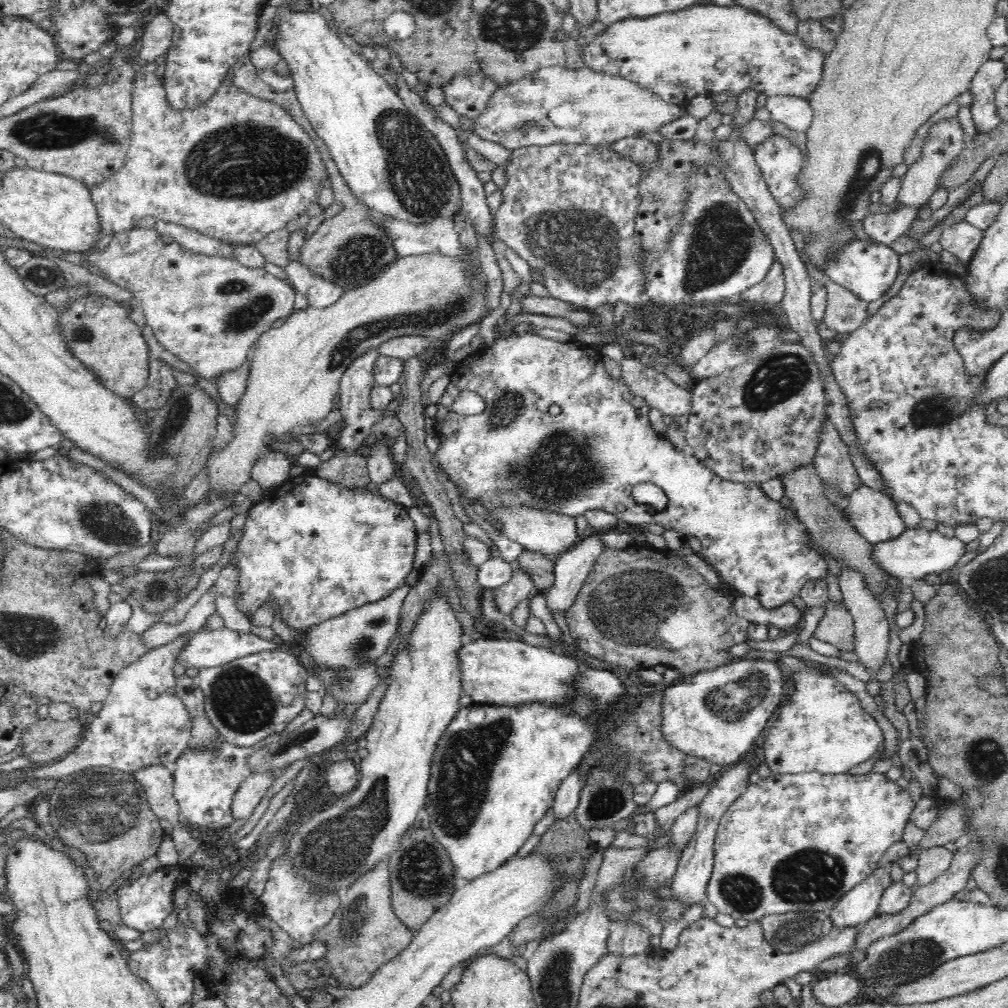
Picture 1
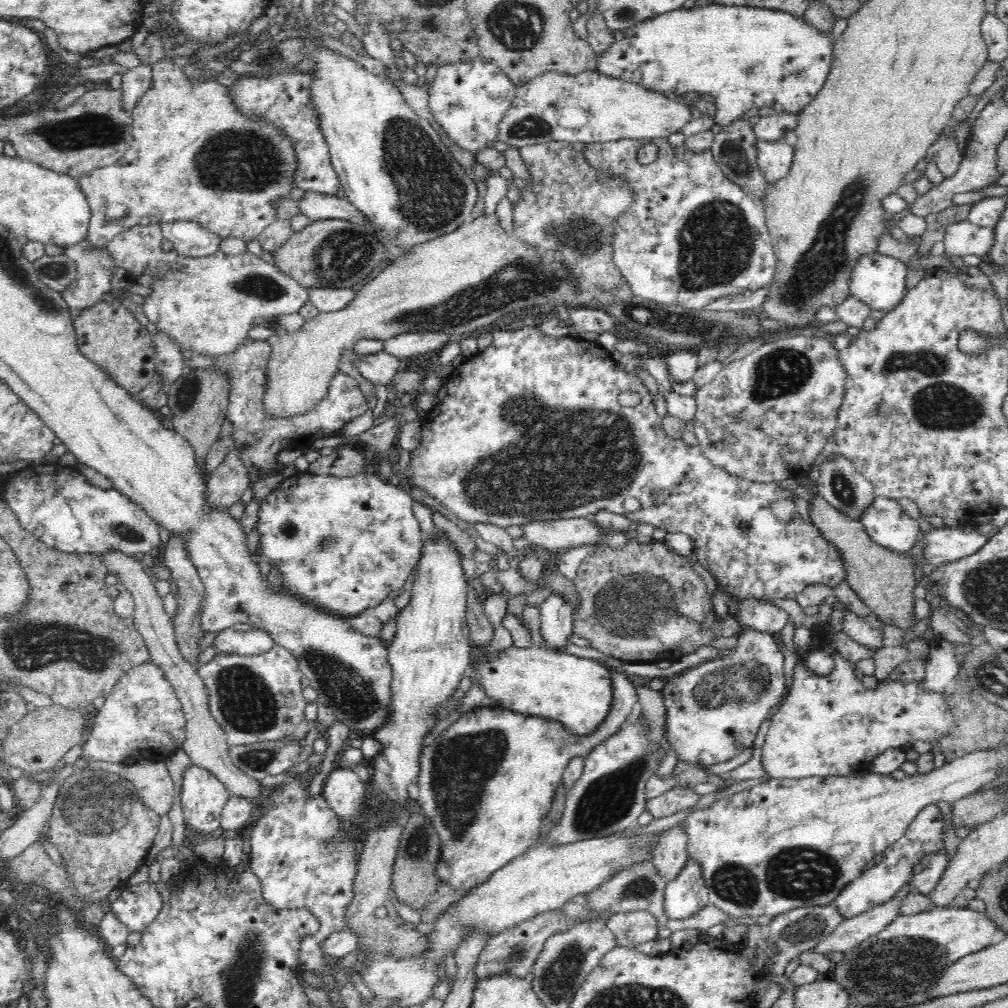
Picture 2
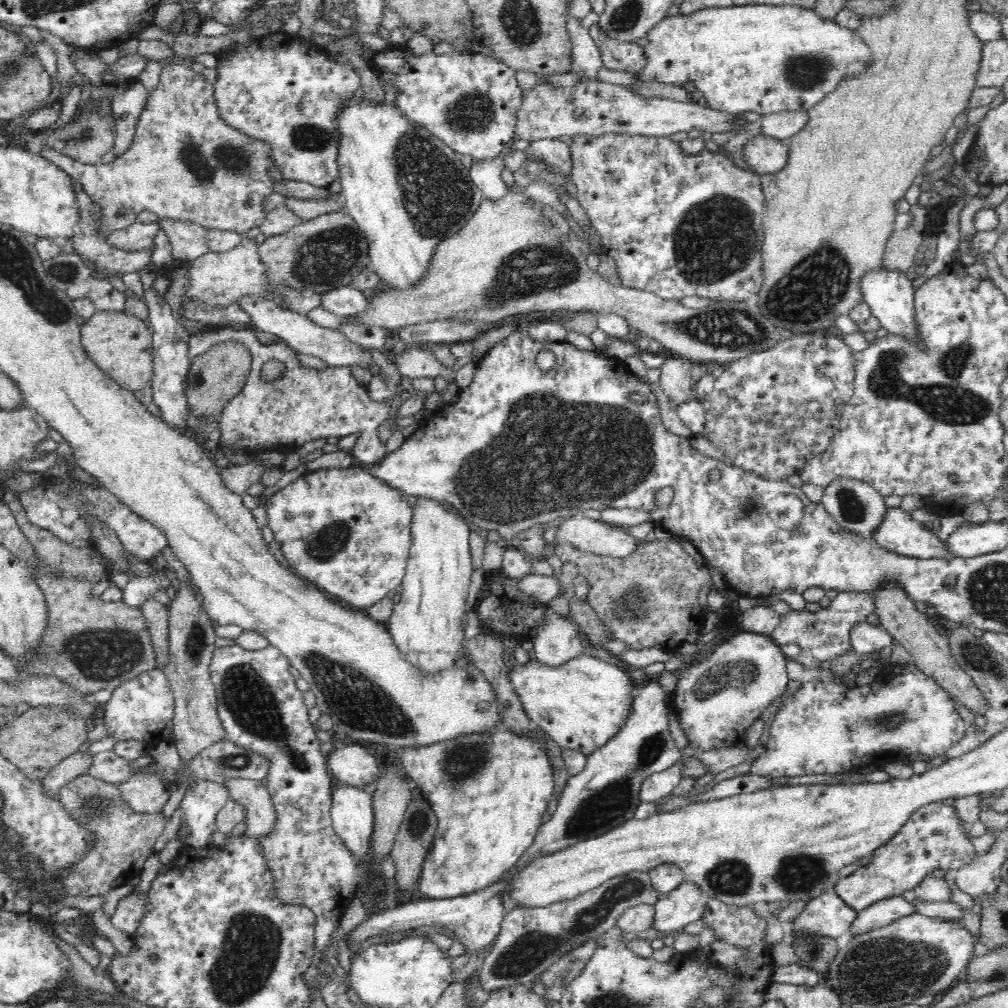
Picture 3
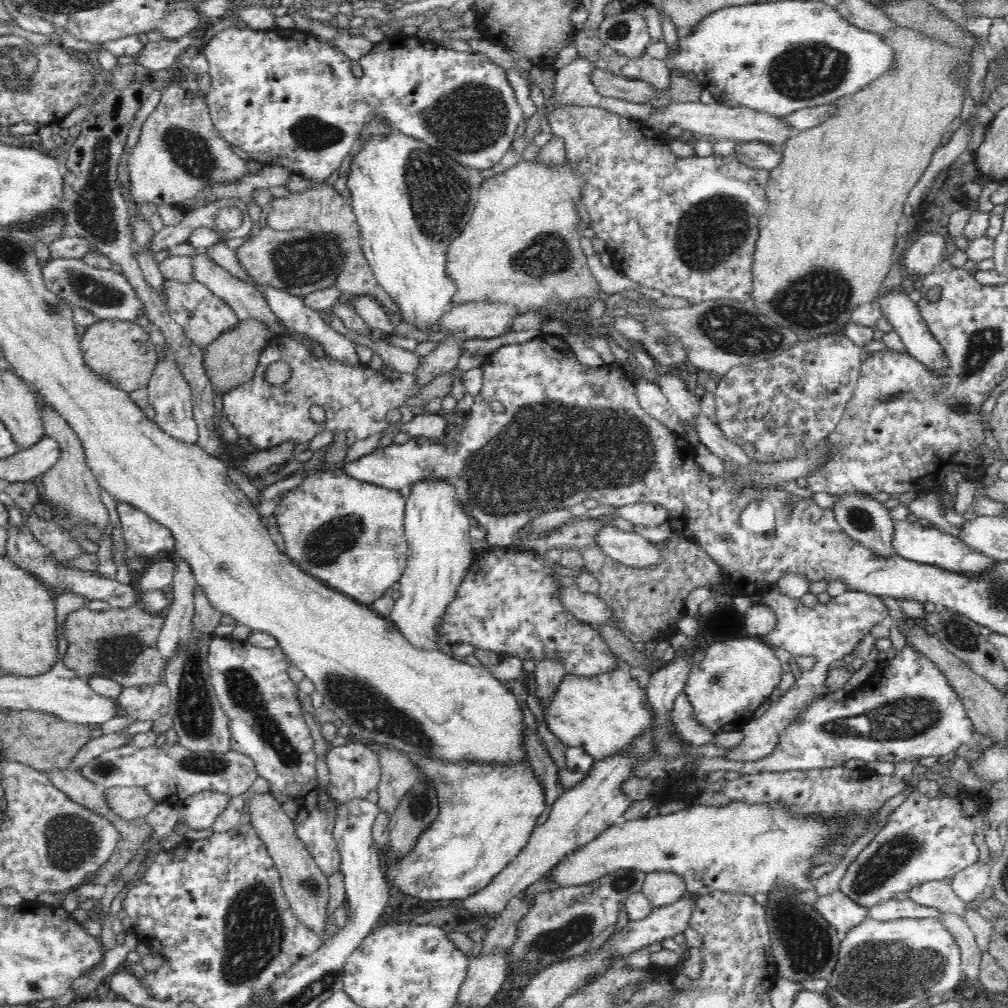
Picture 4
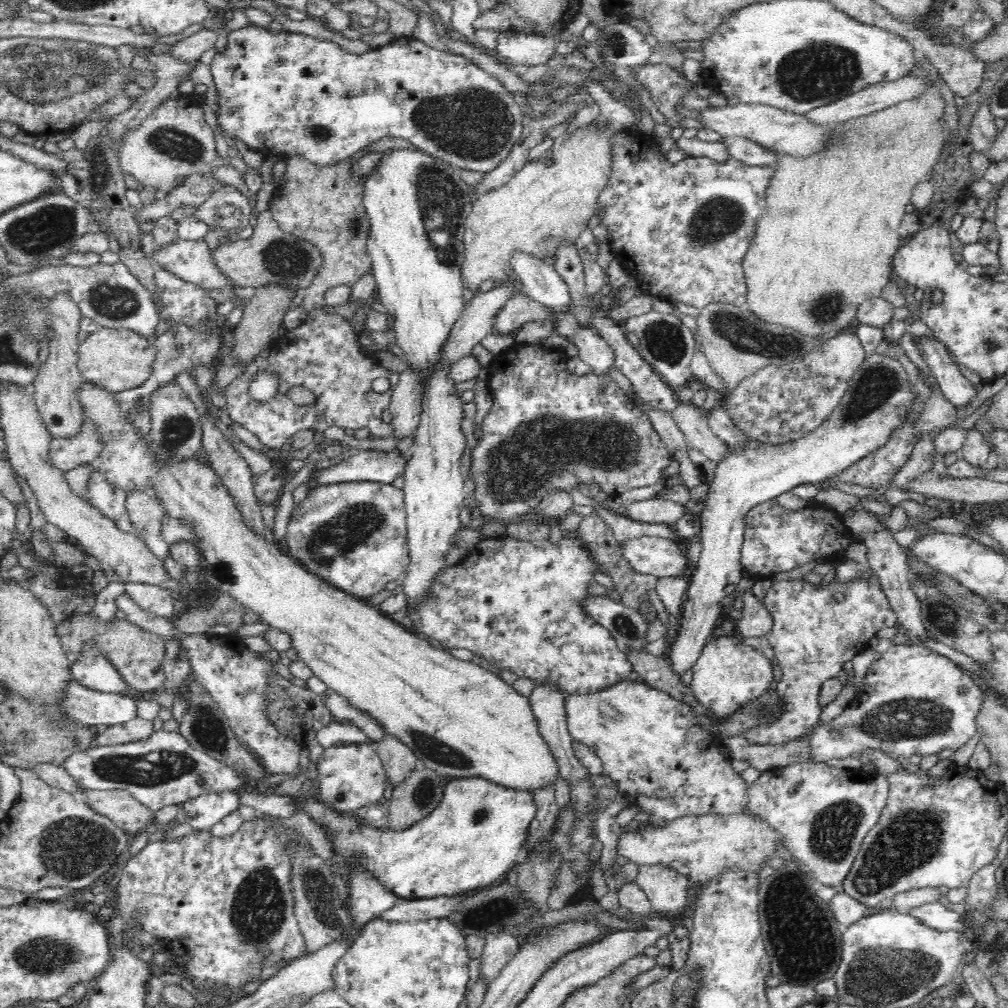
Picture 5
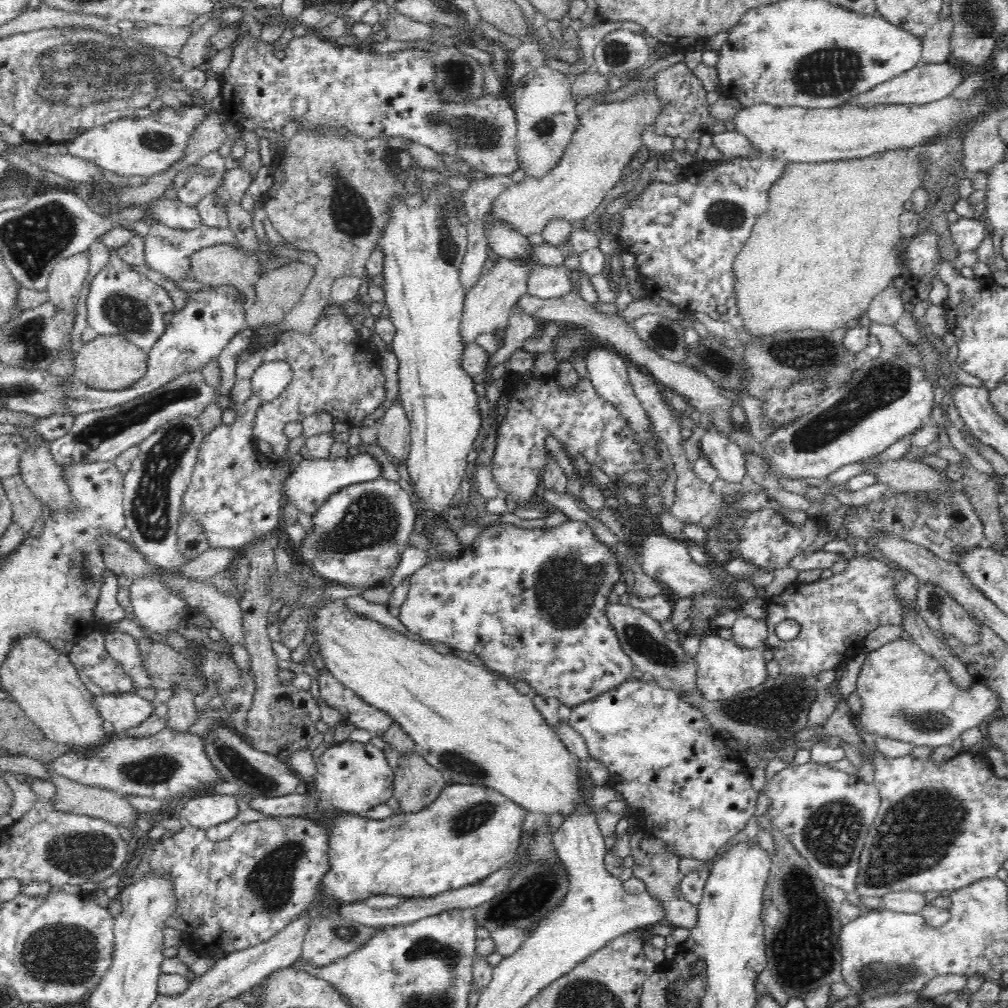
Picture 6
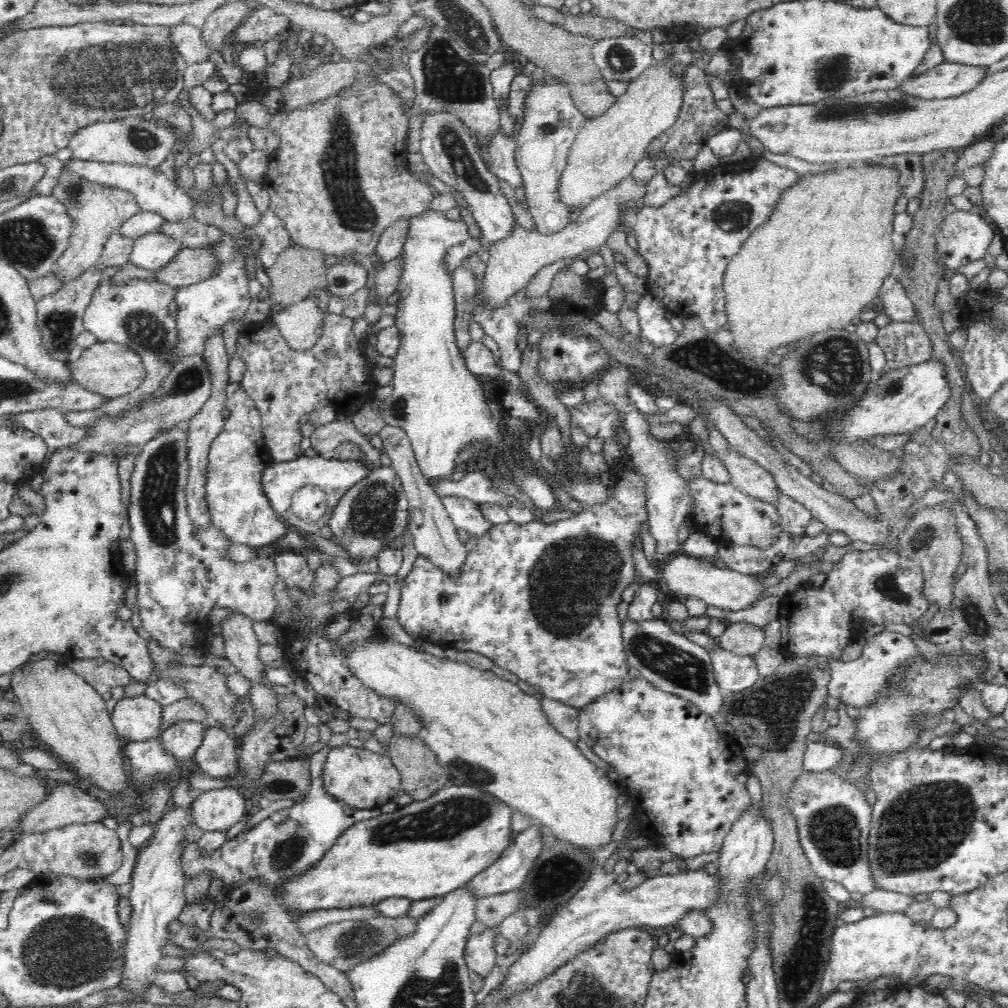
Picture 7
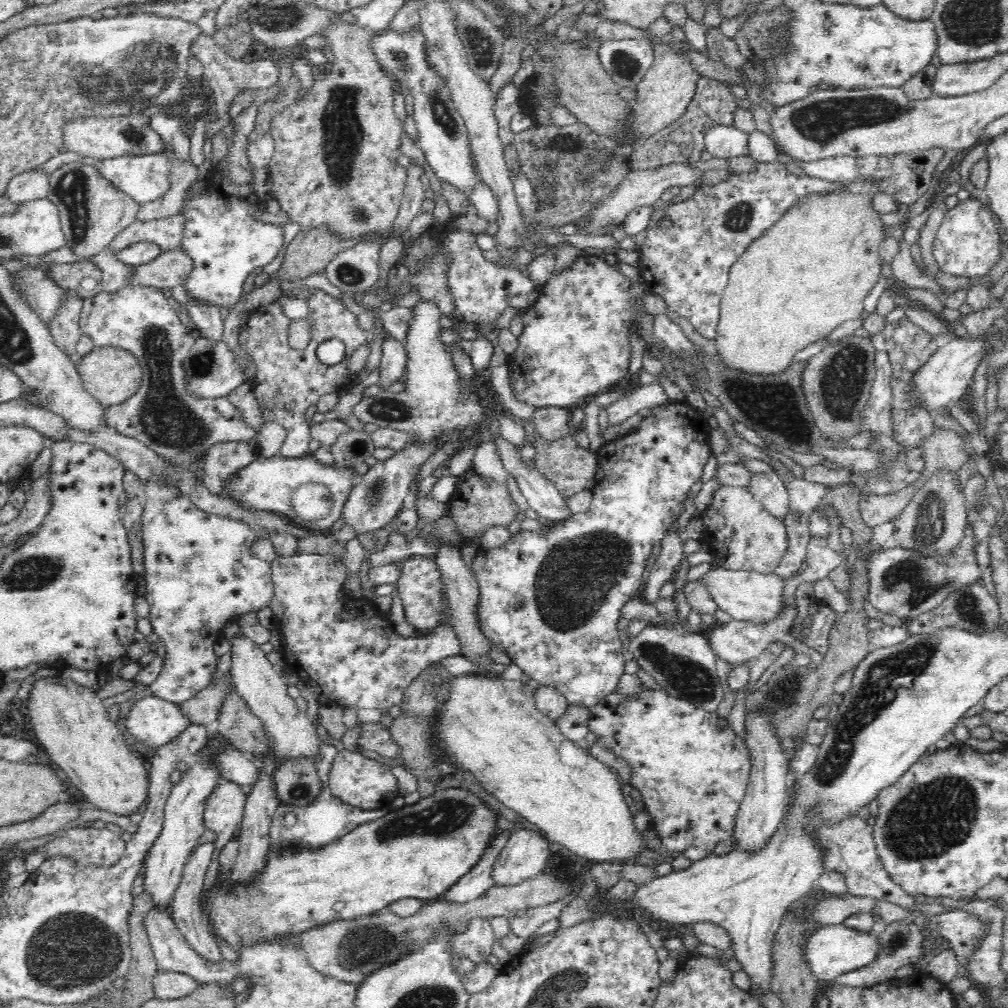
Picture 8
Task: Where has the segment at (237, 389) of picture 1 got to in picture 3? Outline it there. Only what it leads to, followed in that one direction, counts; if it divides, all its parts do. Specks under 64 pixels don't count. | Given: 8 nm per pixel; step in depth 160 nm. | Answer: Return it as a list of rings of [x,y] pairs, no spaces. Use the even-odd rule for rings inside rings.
[[[228,327],[214,332],[200,332],[192,335],[189,340],[190,360],[207,351],[214,343],[228,339],[236,339],[242,341],[244,345],[248,345],[250,351],[252,351],[253,364],[248,382],[246,382],[244,388],[241,388],[240,393],[224,405],[220,414],[221,436],[219,444],[221,446],[227,446],[232,452],[242,450],[242,452],[250,452],[251,454],[252,452],[274,452],[274,450],[290,451],[311,440],[326,439],[328,436],[343,437],[356,434],[358,440],[350,450],[356,463],[367,464],[367,460],[380,460],[380,456],[384,456],[388,452],[384,441],[379,436],[378,428],[390,416],[394,416],[396,406],[391,401],[378,401],[370,398],[368,385],[359,383],[350,367],[329,367],[318,371],[308,368],[308,366],[302,366],[302,362],[298,360],[298,354],[292,350],[290,345],[286,345],[287,342],[284,339],[279,339],[273,344],[264,344],[256,338],[254,330],[250,327],[244,330],[235,330]],[[271,358],[284,362],[287,365],[287,372],[276,382],[264,382],[262,380],[262,368]]]

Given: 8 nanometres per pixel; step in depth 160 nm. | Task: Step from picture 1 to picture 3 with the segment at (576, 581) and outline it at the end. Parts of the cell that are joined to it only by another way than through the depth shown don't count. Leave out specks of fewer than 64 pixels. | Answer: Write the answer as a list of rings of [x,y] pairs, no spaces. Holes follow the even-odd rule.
[[[550,610],[545,626],[534,640],[532,657],[550,668],[558,668],[576,658],[584,650],[576,627],[574,620]]]

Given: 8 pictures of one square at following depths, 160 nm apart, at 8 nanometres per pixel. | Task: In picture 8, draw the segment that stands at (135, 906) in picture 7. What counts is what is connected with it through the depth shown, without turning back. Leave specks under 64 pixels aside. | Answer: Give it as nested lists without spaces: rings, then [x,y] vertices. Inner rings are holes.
[[[213,733],[215,737],[196,751],[194,764],[181,774],[180,780],[173,783],[165,804],[165,819],[155,846],[144,860],[142,875],[144,891],[150,893],[154,906],[160,909],[170,909],[170,902],[180,882],[182,871],[187,860],[200,847],[200,838],[206,832],[204,810],[206,800],[218,783],[223,780],[222,773],[216,765],[216,754],[220,754],[222,746],[231,746],[226,735]]]

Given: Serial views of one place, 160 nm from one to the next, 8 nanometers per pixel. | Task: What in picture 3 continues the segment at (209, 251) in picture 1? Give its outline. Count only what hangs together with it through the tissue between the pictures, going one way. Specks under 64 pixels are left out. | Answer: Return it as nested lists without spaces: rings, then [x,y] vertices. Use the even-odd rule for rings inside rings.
[[[164,218],[158,224],[170,239],[174,259],[193,261],[209,251],[204,241],[206,230],[202,226],[172,218]]]

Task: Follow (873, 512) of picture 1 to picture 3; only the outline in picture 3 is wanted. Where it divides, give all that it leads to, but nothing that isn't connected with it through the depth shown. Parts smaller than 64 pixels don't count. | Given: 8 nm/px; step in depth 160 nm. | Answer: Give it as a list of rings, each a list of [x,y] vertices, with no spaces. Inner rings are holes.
[[[890,507],[884,522],[873,536],[884,549],[912,559],[956,559],[948,543],[940,540],[930,526],[914,520],[910,513],[899,507]]]

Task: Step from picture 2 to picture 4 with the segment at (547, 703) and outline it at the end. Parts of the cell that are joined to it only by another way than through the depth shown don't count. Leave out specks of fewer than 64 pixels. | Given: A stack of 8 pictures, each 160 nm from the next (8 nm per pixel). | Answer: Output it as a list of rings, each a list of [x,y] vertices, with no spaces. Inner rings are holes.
[[[616,670],[594,678],[577,678],[565,674],[555,700],[545,715],[549,730],[569,747],[582,747],[597,761],[622,756],[644,734],[656,730],[655,710],[648,691],[638,685],[627,670]]]

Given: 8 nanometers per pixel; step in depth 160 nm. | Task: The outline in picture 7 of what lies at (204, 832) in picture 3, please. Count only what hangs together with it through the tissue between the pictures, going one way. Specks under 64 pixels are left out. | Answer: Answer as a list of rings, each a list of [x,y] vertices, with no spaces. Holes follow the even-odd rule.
[[[236,783],[202,792],[191,806],[195,824],[205,832],[227,832],[246,816],[244,795],[238,792]]]

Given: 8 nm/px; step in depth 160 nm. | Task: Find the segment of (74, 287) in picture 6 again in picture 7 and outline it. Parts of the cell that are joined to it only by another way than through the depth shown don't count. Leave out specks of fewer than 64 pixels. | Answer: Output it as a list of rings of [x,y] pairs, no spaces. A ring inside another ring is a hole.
[[[63,167],[52,196],[62,202],[67,214],[74,220],[74,230],[67,242],[66,250],[54,266],[54,273],[60,275],[62,284],[76,278],[87,268],[91,268],[102,256],[104,246],[112,234],[118,232],[124,222],[141,211],[132,193],[116,187],[92,182],[78,175],[72,169]]]

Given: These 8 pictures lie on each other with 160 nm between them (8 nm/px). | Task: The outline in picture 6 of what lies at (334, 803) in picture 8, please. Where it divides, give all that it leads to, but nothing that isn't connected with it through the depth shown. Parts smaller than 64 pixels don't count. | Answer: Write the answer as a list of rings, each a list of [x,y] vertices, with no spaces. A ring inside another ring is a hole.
[[[320,797],[317,798],[315,810],[321,816],[319,819],[288,815],[262,818],[246,824],[242,822],[226,840],[217,842],[212,842],[203,829],[185,823],[180,832],[162,834],[162,840],[144,848],[144,858],[136,857],[140,864],[134,868],[134,872],[130,872],[131,882],[150,869],[162,869],[172,877],[178,910],[166,920],[166,926],[180,931],[184,945],[204,956],[210,968],[228,953],[246,950],[270,940],[316,901],[315,890],[329,865],[330,828],[338,816],[358,816],[359,813],[332,807]]]

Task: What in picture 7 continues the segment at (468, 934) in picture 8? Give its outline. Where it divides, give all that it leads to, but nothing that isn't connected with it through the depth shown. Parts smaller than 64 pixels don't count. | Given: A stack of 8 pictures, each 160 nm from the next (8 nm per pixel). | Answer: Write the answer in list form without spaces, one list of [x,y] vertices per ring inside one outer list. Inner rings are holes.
[[[487,927],[480,934],[470,933],[464,949],[464,958],[470,971],[486,977],[496,966],[497,952],[494,940],[497,937],[493,927]]]

